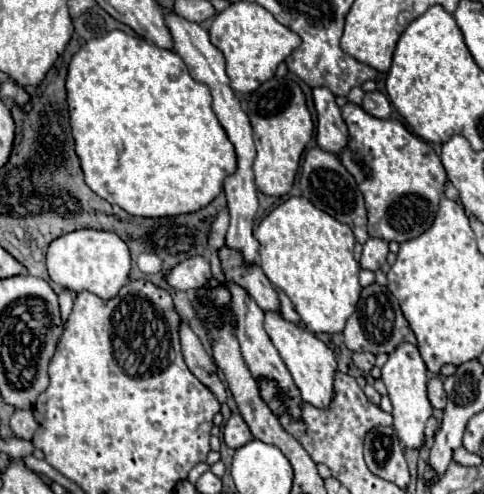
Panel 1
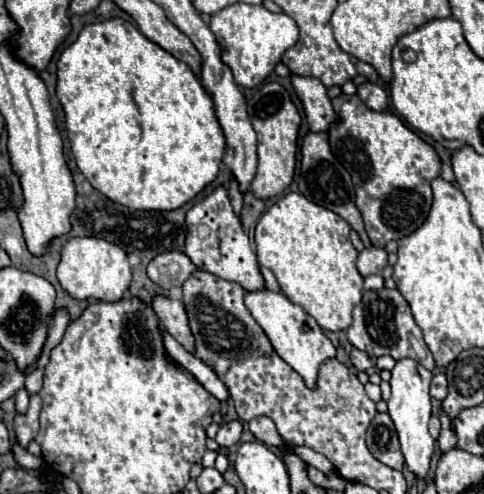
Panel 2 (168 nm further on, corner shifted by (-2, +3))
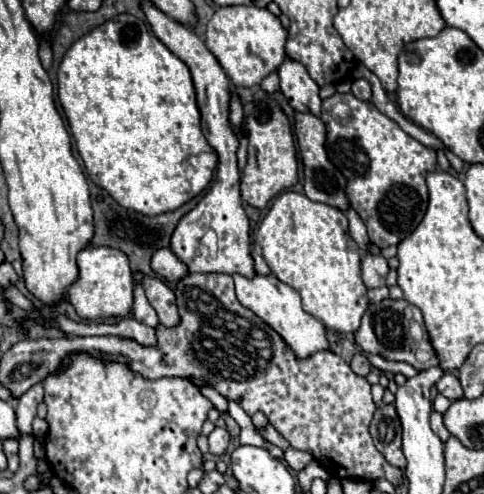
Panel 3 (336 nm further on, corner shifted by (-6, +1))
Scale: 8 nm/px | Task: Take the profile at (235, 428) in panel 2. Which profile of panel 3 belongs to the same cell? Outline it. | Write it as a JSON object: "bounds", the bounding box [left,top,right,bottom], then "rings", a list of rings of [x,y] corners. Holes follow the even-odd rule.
{"bounds":[209,429,229,455],"rings":[[[215,429],[211,435],[209,435],[209,451],[213,455],[223,455],[229,447],[229,431],[227,429]]]}

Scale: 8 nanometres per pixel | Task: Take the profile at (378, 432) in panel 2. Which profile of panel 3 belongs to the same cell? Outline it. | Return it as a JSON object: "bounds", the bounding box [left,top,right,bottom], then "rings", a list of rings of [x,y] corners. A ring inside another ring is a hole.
{"bounds":[371,405,407,471],"rings":[[[383,405],[375,411],[371,421],[371,437],[377,451],[401,471],[405,469],[407,461],[401,451],[401,425],[393,405]]]}

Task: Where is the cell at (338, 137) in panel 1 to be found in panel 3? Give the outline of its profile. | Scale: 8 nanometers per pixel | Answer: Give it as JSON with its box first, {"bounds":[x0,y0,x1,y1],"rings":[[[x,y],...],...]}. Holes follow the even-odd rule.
{"bounds":[279,59,321,117],"rings":[[[285,59],[279,67],[281,91],[289,99],[289,105],[299,113],[311,113],[321,117],[319,85],[309,77],[307,69],[291,59]]]}

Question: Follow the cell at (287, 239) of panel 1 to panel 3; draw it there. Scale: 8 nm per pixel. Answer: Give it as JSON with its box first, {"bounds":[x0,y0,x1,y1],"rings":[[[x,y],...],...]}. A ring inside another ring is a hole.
{"bounds":[255,191,369,333],"rings":[[[295,191],[281,193],[273,201],[269,213],[265,215],[255,241],[261,245],[263,257],[265,257],[267,265],[271,267],[273,275],[279,281],[287,283],[289,287],[293,287],[301,295],[303,309],[307,313],[311,313],[325,327],[329,327],[337,333],[355,333],[359,329],[359,323],[369,305],[369,299],[367,299],[367,287],[361,281],[359,247],[349,235],[347,217],[343,211],[323,205],[323,203],[315,203]]]}

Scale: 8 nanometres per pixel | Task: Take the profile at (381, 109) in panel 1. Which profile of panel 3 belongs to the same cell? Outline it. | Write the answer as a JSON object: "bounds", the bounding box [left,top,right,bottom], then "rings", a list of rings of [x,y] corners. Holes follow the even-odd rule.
{"bounds":[351,79,371,101],"rings":[[[365,79],[353,81],[351,93],[353,93],[355,97],[359,97],[361,101],[371,101],[371,85],[369,85],[369,81],[365,81]]]}

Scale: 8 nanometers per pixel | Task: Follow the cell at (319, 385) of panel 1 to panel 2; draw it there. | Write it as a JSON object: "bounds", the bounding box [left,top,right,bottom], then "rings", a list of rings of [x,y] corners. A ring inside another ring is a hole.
{"bounds":[245,287,335,387],"rings":[[[267,287],[259,289],[259,291],[245,293],[245,305],[251,311],[251,315],[255,317],[255,321],[263,327],[263,331],[267,333],[267,337],[273,343],[275,351],[281,355],[281,359],[285,363],[289,363],[305,379],[307,387],[315,387],[319,365],[325,359],[335,357],[335,347],[323,335],[317,321],[309,313],[305,313],[305,309],[301,305],[289,301],[279,291],[269,291]]]}

